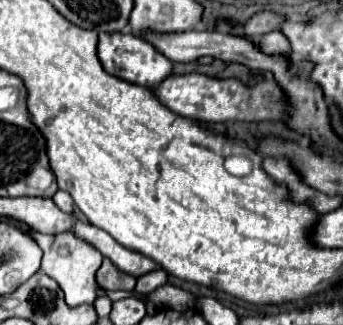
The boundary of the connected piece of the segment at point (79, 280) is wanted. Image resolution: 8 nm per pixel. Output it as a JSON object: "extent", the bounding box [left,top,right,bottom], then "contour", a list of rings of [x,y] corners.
{"extent":[30,229,103,306],"contour":[[[31,229],[30,234],[31,238],[39,244],[39,248],[43,250],[41,270],[47,276],[51,276],[53,280],[57,280],[57,284],[64,292],[66,303],[69,306],[92,305],[97,298],[97,288],[100,288],[95,282],[95,272],[99,270],[99,266],[103,262],[103,254],[99,250],[95,250],[93,246],[85,244],[85,240],[79,240],[77,236],[73,236],[69,232],[59,234],[59,236],[43,236]]]}

